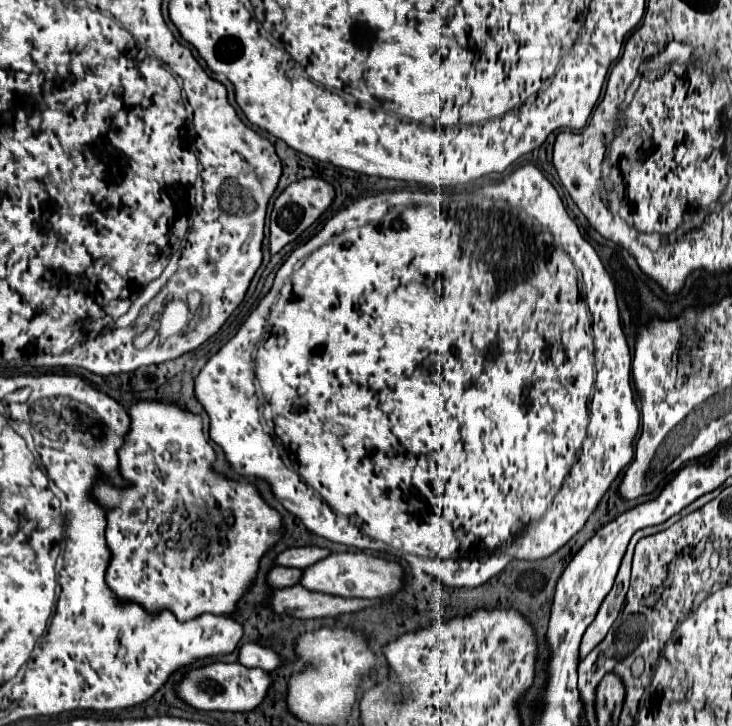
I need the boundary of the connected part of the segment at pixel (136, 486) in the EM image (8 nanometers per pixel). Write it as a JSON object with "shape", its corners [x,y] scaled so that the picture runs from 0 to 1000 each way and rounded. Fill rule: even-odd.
{"shape":[[[187,554],[179,559],[176,573],[179,595],[163,620],[163,645],[168,658],[179,661],[182,669],[171,675],[152,672],[149,667],[130,669],[135,694],[149,697],[143,733],[146,752],[154,763],[146,785],[149,810],[163,826],[184,826],[201,840],[228,837],[239,843],[245,854],[261,854],[277,843],[318,843],[324,826],[351,791],[354,769],[381,744],[384,711],[357,689],[346,667],[318,664],[291,650],[288,634],[294,634],[294,623],[277,601],[272,573],[245,565],[242,556],[223,554]],[[291,702],[310,708],[302,725],[288,725]]]}

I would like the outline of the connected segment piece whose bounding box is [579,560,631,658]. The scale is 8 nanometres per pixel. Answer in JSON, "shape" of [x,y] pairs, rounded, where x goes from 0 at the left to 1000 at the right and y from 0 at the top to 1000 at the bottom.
{"shape":[[[851,771],[837,813],[829,818],[813,854],[807,857],[802,871],[796,873],[796,882],[791,890],[791,906],[799,906],[827,879],[827,873],[832,871],[832,865],[843,854],[848,835],[851,835],[851,826],[854,826],[854,818],[857,818],[857,810],[859,810],[859,782],[862,782],[862,771],[859,774]]]}

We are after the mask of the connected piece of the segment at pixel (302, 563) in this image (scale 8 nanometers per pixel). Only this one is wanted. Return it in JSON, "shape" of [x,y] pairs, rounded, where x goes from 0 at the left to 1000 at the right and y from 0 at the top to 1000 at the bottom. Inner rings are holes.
{"shape":[[[414,752],[414,755],[395,755],[384,763],[376,766],[376,777],[381,780],[392,780],[392,782],[419,782],[425,777],[430,777],[433,771],[444,769],[449,763],[449,758],[444,755],[433,755],[433,752]]]}

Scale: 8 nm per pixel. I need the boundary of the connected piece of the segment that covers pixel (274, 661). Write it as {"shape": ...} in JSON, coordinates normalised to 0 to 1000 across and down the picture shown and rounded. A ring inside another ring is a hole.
{"shape":[[[337,884],[327,893],[324,909],[335,920],[357,920],[357,923],[365,923],[365,926],[376,923],[384,915],[381,904],[373,895],[359,893],[354,887],[346,887],[346,884]]]}

